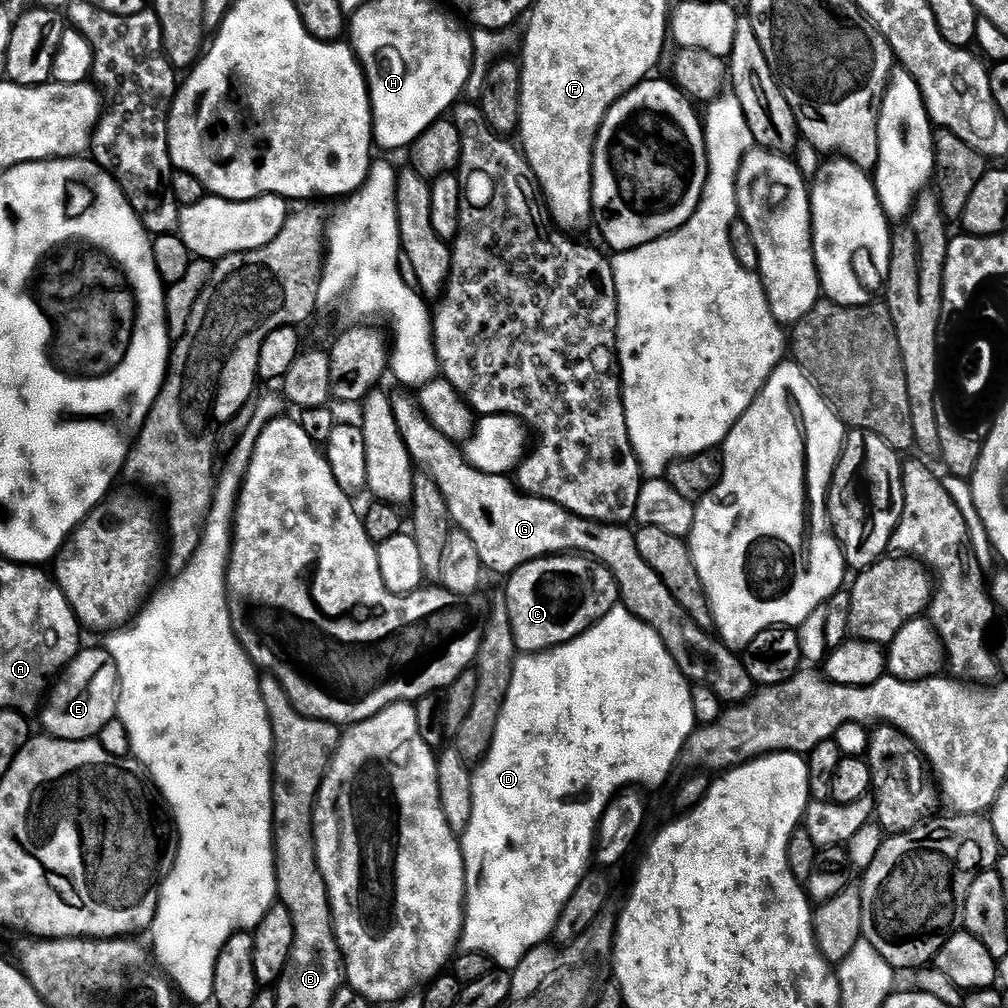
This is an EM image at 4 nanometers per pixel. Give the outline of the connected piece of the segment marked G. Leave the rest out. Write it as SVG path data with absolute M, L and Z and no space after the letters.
M397 395L392 405L402 442L406 442L413 465L430 477L438 490L442 490L453 525L474 542L478 558L482 558L489 573L511 574L532 560L557 554L580 553L596 560L614 574L614 582L620 591L620 604L662 638L670 658L674 658L689 682L696 686L709 686L721 702L729 700L727 703L732 706L749 699L754 683L744 668L743 659L711 631L700 628L698 622L694 622L694 618L674 602L674 594L666 590L662 578L658 578L642 558L631 527L573 516L554 502L520 491L507 475L495 476L478 470L465 460L453 440L446 438L425 418L413 397L411 400L408 396Z

